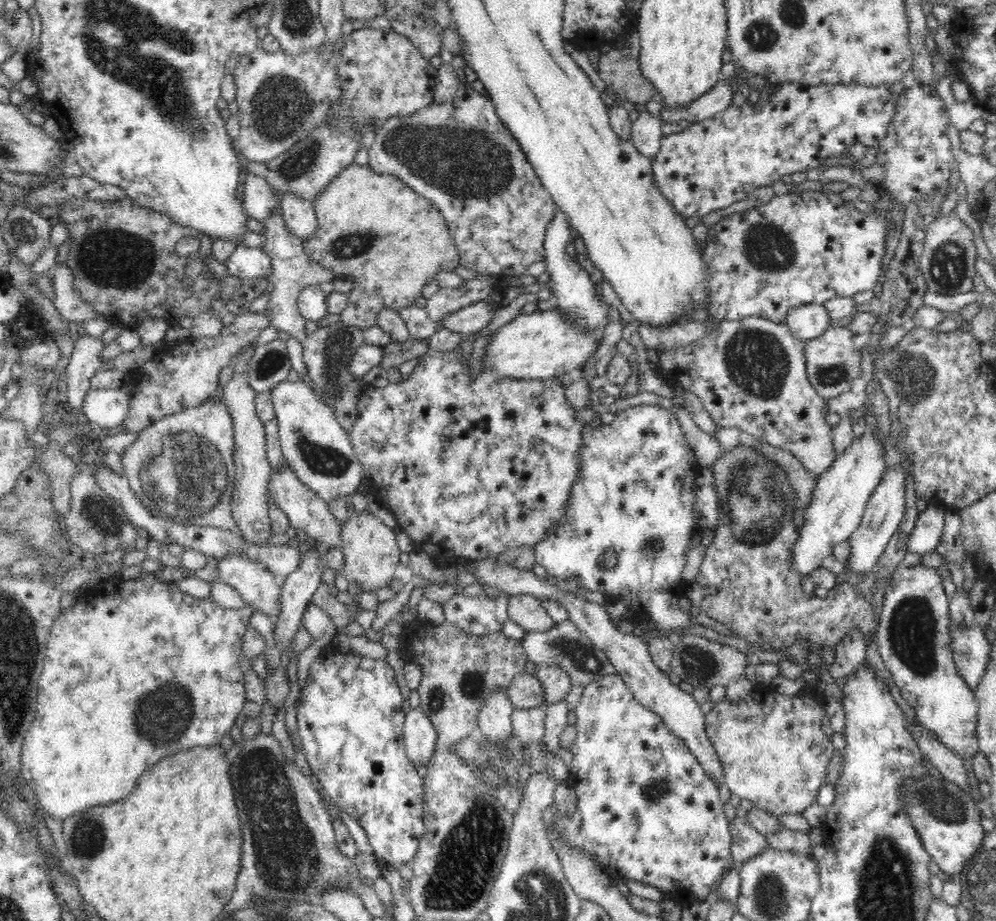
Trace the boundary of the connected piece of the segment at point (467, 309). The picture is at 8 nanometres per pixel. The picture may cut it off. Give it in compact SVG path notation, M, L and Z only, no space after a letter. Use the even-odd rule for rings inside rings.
M488 300L472 302L470 306L464 306L464 308L444 317L440 327L457 333L476 333L493 319L495 313L492 311L493 306L494 303Z

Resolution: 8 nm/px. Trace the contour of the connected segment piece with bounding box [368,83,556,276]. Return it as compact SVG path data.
M460 83L456 97L451 102L446 102L446 104L433 103L430 104L430 106L426 106L426 108L422 108L422 110L418 110L416 114L390 118L390 120L384 122L383 126L380 126L378 130L375 130L375 133L376 141L372 144L372 148L370 148L369 151L368 166L377 173L397 176L412 188L412 190L421 194L440 210L440 213L446 220L448 229L450 229L450 234L452 235L455 247L457 248L462 266L465 266L470 270L475 270L480 275L495 274L497 276L515 276L526 272L526 268L528 268L530 264L545 260L545 232L547 231L552 217L555 216L555 203L548 193L548 190L542 186L542 181L540 181L540 177L536 175L532 163L526 159L526 155L524 154L524 151L522 151L518 140L515 140L512 136L512 132L508 129L508 126L505 126L504 121L500 119L500 115L497 114L495 105L489 98L486 98L483 93L476 92L471 85Z

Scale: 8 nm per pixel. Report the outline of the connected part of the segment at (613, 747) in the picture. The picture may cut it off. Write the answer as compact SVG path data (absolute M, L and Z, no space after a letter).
M606 674L600 676L597 680L590 682L584 686L584 692L580 703L575 708L577 716L576 740L569 748L573 754L572 768L567 784L574 787L577 796L576 811L570 815L565 816L557 810L552 814L553 828L559 834L559 839L563 840L565 844L569 844L569 848L577 848L581 850L586 856L589 856L594 862L605 872L606 875L613 879L624 881L626 879L634 880L645 885L654 886L662 893L666 894L668 898L685 905L689 902L702 901L711 893L711 888L716 881L721 881L727 872L734 868L731 866L731 844L732 834L730 831L730 824L728 818L724 813L724 804L720 800L717 784L709 777L709 774L702 768L698 762L697 756L686 746L682 738L677 737L662 720L658 714L649 711L642 703L638 703L632 692L628 689L626 683L617 674Z

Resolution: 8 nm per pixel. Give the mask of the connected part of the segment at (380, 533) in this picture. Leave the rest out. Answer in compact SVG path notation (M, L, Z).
M367 511L352 513L346 522L342 523L342 548L345 566L340 574L349 581L350 587L355 583L361 586L359 591L371 592L373 589L386 588L395 583L395 569L400 563L400 547L396 540L396 529L390 528Z

